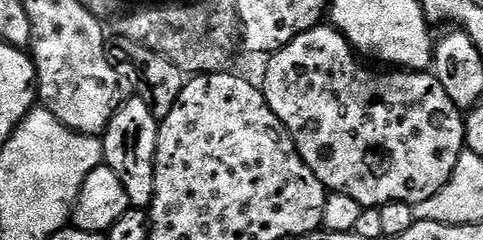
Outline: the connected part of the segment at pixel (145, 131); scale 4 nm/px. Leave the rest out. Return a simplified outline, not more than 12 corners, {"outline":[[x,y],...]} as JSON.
{"outline":[[125,99],[102,137],[129,205],[151,209],[158,122]]}

